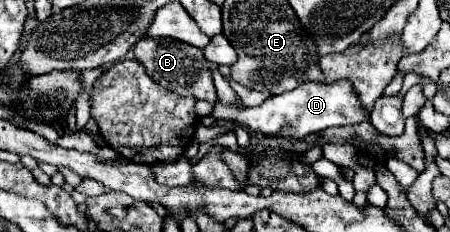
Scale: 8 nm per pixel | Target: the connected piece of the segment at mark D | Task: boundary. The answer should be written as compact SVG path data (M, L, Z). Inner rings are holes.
M337 80L331 84L305 82L291 92L271 96L257 108L233 108L233 106L225 106L218 102L215 104L211 116L217 119L243 122L249 128L259 130L263 134L283 134L283 136L291 136L291 138L303 138L311 132L319 132L329 126L349 126L349 124L369 121L369 116L359 104L359 98L349 80Z

